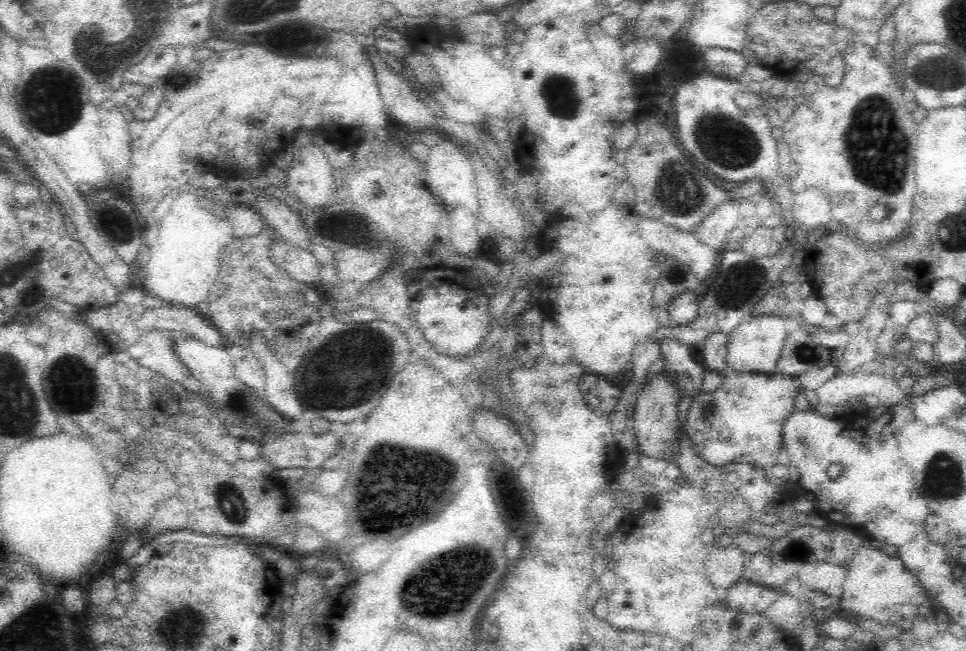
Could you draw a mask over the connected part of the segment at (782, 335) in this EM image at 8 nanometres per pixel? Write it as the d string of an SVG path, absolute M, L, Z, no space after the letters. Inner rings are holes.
M776 300L753 311L750 318L740 322L736 328L732 328L732 332L727 334L726 362L729 368L736 373L749 372L764 375L776 373L778 359L794 323L790 322L790 316L793 316L790 306Z

